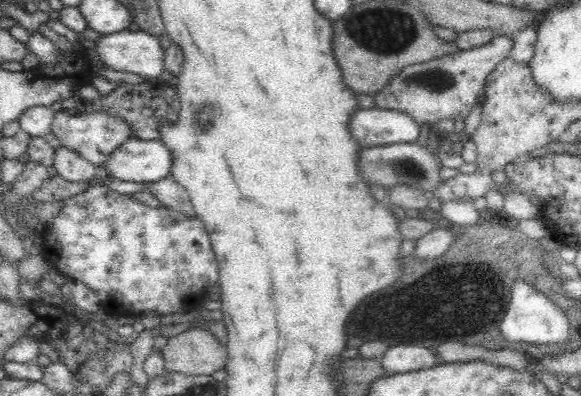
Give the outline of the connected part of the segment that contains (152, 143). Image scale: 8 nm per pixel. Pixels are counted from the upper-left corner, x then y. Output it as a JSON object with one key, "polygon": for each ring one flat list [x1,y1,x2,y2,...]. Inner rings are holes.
{"polygon":[[133,137,109,156,103,169,125,182,155,182,170,174,173,156,161,139]]}

